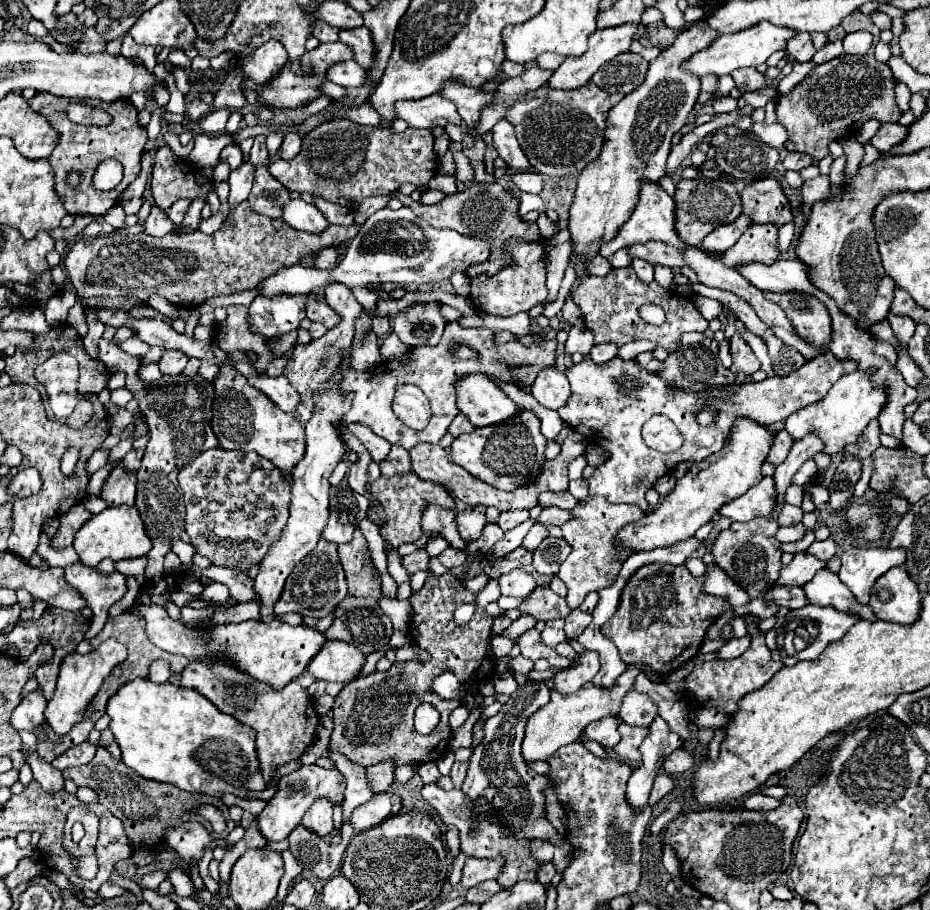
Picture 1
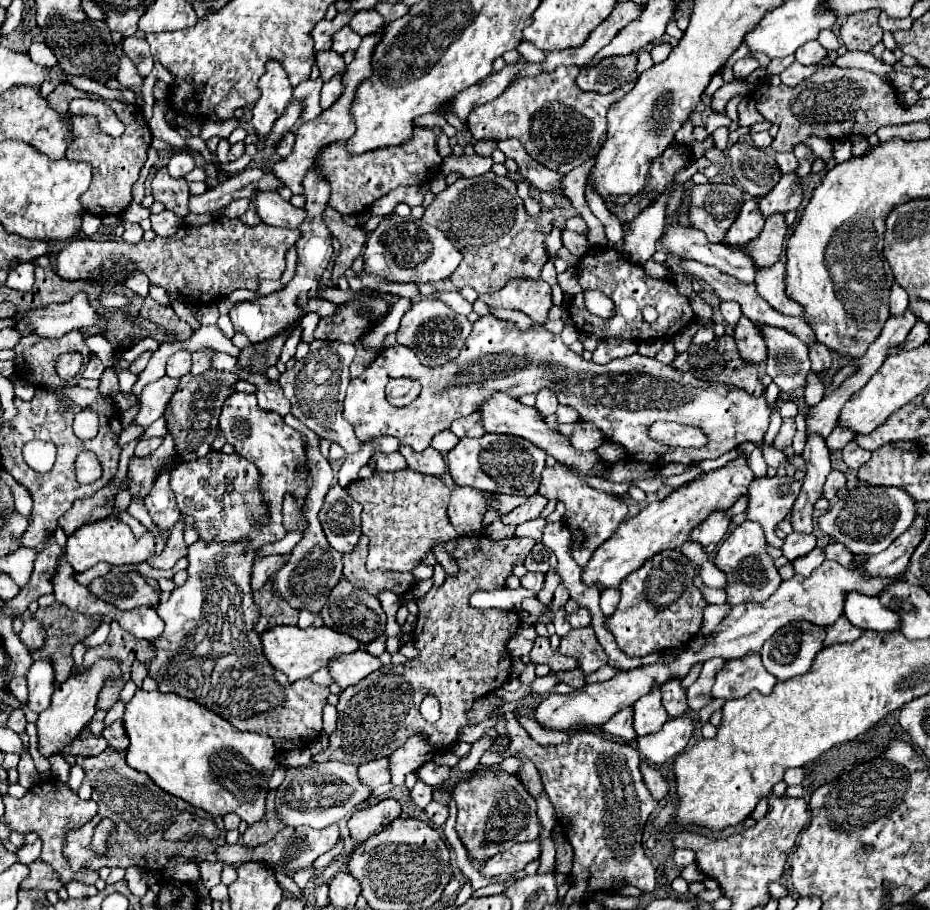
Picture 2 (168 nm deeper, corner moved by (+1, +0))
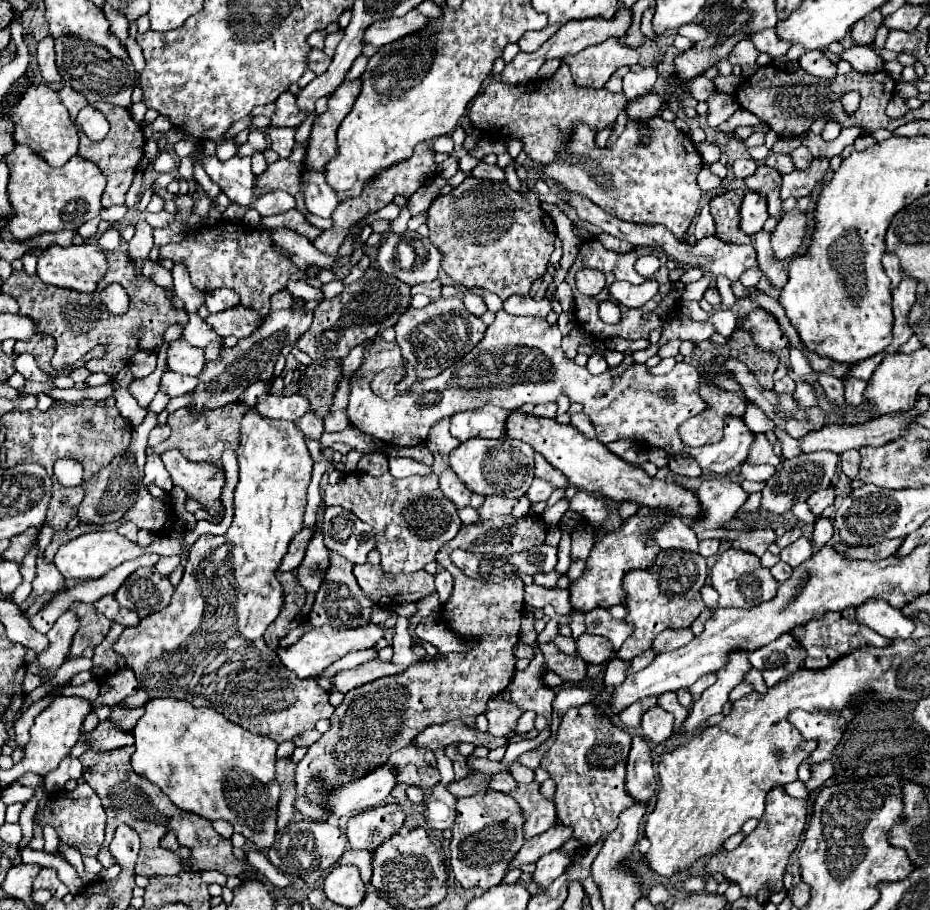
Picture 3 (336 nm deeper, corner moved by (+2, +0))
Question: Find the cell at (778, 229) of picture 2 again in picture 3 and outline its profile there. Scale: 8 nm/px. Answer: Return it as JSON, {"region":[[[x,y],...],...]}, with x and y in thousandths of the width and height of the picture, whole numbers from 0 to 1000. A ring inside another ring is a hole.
{"region":[[[859,230],[842,234],[840,243],[835,245],[835,249],[829,256],[829,271],[831,271],[833,285],[840,287],[840,285],[853,282],[857,278],[857,274],[863,267],[866,245],[868,245],[866,234],[861,234]]]}

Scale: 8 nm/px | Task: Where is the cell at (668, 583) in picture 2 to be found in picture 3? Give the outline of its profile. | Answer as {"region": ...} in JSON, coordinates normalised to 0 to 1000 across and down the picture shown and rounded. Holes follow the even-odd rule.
{"region":[[[730,603],[711,605],[706,610],[704,621],[700,621],[698,625],[674,630],[674,634],[670,636],[670,647],[674,652],[672,685],[681,689],[681,696],[672,702],[663,722],[678,726],[687,718],[700,713],[702,702],[715,691],[741,691],[758,667],[752,652],[752,647],[758,641],[758,634],[760,634],[758,614],[749,608],[739,608]]]}

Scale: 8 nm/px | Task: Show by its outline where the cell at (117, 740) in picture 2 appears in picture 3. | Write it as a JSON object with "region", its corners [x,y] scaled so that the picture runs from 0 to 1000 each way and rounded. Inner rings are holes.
{"region":[[[122,777],[119,781],[119,795],[122,797],[128,797],[128,801],[134,801],[134,805],[139,805],[145,797],[145,792],[154,786],[154,779],[147,777],[147,779],[130,779],[130,777]]]}

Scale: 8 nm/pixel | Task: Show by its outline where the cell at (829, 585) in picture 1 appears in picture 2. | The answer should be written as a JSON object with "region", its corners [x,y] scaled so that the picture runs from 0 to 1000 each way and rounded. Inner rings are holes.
{"region":[[[912,652],[908,676],[912,678],[912,682],[916,682],[916,687],[925,691],[935,691],[935,693],[966,693],[968,691],[968,678],[961,671],[951,669],[951,665],[946,665],[946,658],[942,656]]]}

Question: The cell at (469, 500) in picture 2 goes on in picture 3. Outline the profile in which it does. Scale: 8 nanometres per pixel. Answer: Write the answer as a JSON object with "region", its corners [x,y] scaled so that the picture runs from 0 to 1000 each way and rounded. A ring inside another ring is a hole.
{"region":[[[481,515],[478,520],[474,520],[472,524],[472,535],[474,540],[478,542],[478,546],[483,551],[487,551],[487,555],[491,559],[498,559],[504,555],[504,548],[506,548],[506,540],[489,524],[489,520],[485,515]]]}

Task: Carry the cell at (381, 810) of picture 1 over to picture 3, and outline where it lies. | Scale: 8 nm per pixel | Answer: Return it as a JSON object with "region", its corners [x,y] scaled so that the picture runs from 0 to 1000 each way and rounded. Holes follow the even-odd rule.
{"region":[[[412,885],[399,891],[390,891],[380,896],[373,902],[373,922],[380,933],[403,933],[416,920],[429,915],[433,909],[435,893],[429,885]]]}

